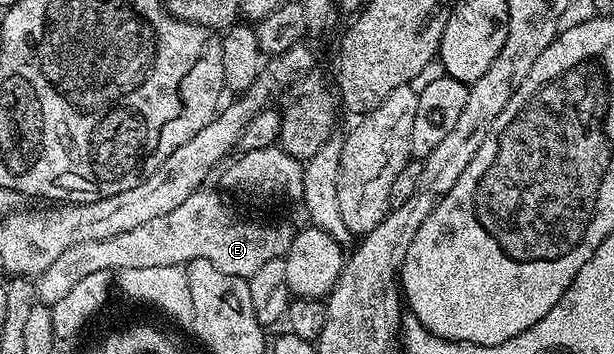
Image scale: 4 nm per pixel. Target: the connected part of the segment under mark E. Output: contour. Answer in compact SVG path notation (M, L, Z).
M208 186L201 187L184 202L174 206L168 214L162 214L160 218L153 218L150 222L145 222L143 226L134 226L134 230L126 230L126 234L114 234L114 238L106 238L98 242L78 242L70 246L68 250L62 250L58 258L50 265L50 270L46 270L38 277L36 284L36 295L39 303L51 306L62 298L62 294L86 278L86 274L95 274L97 270L103 272L109 270L123 270L126 268L141 268L142 266L174 266L175 264L187 266L192 260L205 260L210 262L222 274L234 274L245 278L252 276L258 266L265 262L278 260L283 257L288 250L290 232L287 232L280 224L259 224L256 220L243 220L222 197L219 191L211 192Z

